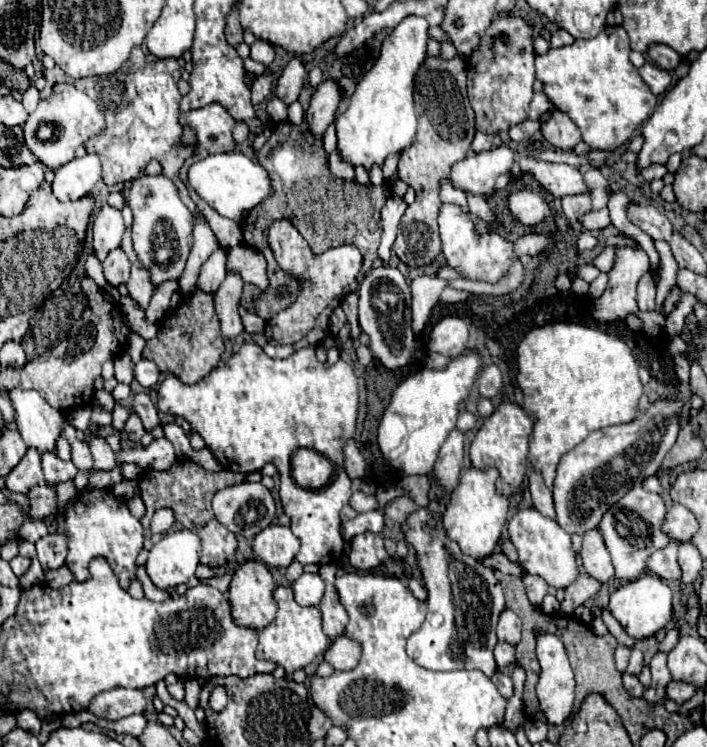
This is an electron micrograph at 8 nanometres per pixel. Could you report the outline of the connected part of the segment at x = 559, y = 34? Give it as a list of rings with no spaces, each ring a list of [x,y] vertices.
[[[559,29],[551,35],[551,47],[563,47],[563,45],[571,45],[575,39],[565,31],[565,29]]]

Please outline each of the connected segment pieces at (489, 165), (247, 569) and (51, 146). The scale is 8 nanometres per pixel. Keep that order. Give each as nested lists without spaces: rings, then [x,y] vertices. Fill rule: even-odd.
[[[501,145],[497,149],[467,155],[451,167],[451,179],[463,191],[477,193],[481,197],[493,193],[493,183],[502,173],[511,171],[515,153],[511,147]]]
[[[249,559],[249,561],[241,563],[237,567],[231,587],[229,587],[229,601],[233,605],[233,619],[237,621],[237,625],[253,627],[257,631],[265,629],[275,619],[275,613],[277,613],[277,601],[273,599],[273,589],[275,589],[273,575],[269,573],[269,569],[263,561]]]
[[[63,83],[63,85],[53,87],[53,93],[49,99],[39,101],[37,109],[29,115],[23,131],[25,131],[25,145],[29,147],[29,151],[35,153],[37,159],[41,163],[45,163],[47,167],[57,169],[57,167],[69,163],[75,157],[75,149],[79,145],[83,145],[85,139],[97,135],[97,131],[101,131],[101,127],[105,127],[105,119],[103,119],[101,111],[97,111],[97,103],[93,103],[93,99],[85,91],[79,91],[73,85]],[[43,123],[53,125],[59,131],[59,135],[55,141],[53,139],[51,141],[39,141],[41,147],[35,147],[35,133],[37,133],[39,125],[43,125]]]

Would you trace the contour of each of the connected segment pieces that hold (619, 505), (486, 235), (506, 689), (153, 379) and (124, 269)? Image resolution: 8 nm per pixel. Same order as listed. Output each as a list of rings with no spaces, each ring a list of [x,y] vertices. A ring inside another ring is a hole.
[[[637,485],[603,515],[599,531],[603,535],[607,551],[611,553],[617,579],[635,581],[645,571],[647,557],[669,543],[669,537],[661,531],[661,519],[665,515],[665,507],[667,505],[657,493],[649,493],[641,485]]]
[[[443,203],[439,209],[439,231],[441,231],[441,249],[447,259],[447,267],[459,271],[465,279],[471,281],[487,281],[497,283],[507,277],[509,267],[517,261],[515,243],[501,237],[495,231],[477,231],[477,217],[473,213],[465,213],[461,205]]]
[[[497,671],[497,673],[493,675],[493,683],[497,683],[497,689],[499,689],[499,693],[501,693],[505,699],[509,699],[509,697],[513,695],[513,681],[511,681],[509,675]]]
[[[141,359],[135,365],[135,379],[143,385],[143,387],[153,387],[159,381],[159,369],[153,361],[149,359]]]
[[[113,249],[103,261],[103,275],[107,283],[113,287],[125,285],[129,281],[129,271],[131,271],[131,261],[123,253],[123,249]]]

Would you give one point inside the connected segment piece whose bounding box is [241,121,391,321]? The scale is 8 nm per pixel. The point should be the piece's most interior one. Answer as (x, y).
(328, 212)

